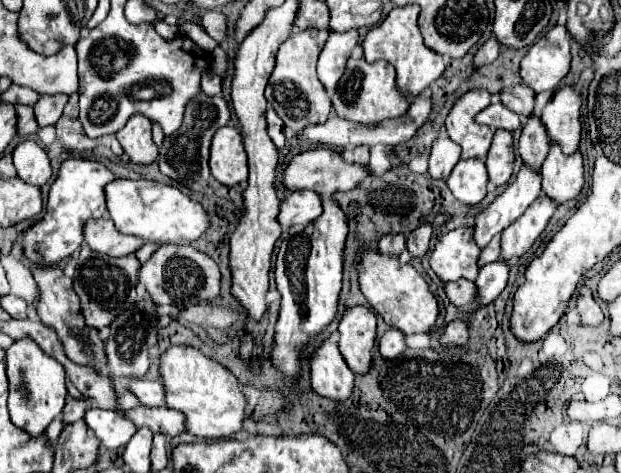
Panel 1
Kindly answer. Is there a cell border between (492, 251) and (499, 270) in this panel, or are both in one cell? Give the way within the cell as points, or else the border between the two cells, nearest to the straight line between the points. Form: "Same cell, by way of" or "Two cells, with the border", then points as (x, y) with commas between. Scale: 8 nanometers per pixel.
Two cells, with the border (480, 267), (483, 267), (485, 264), (491, 262), (495, 262), (495, 260), (498, 260), (501, 257)

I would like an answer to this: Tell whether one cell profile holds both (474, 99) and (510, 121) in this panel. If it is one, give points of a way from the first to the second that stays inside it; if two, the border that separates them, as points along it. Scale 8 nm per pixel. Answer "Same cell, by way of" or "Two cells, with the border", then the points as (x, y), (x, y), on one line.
Two cells, with the border (490, 103), (487, 108), (481, 110), (475, 116), (475, 122), (489, 126), (494, 131)

